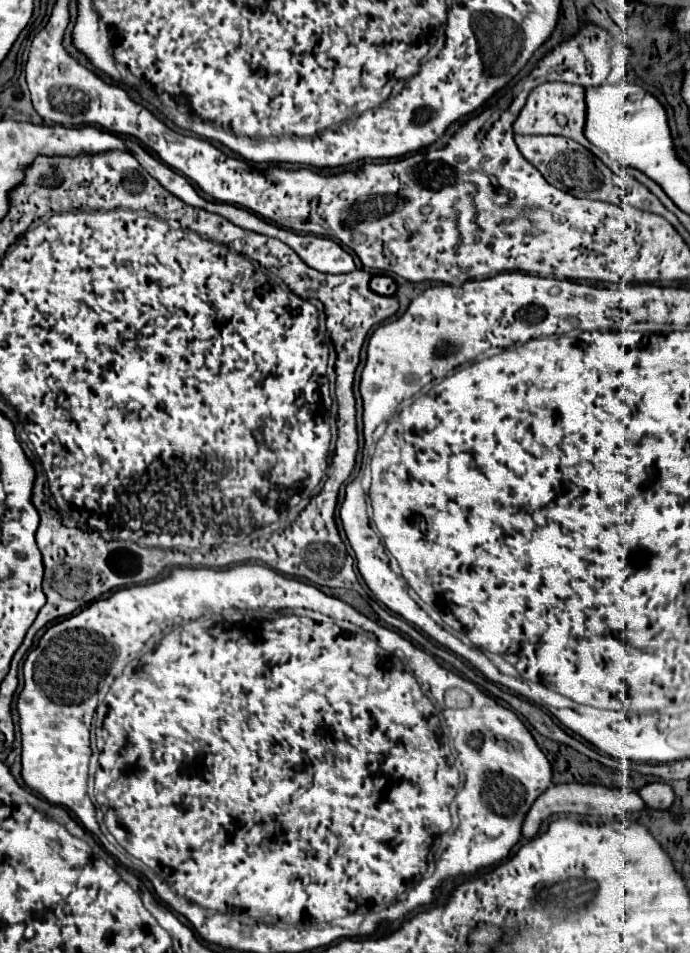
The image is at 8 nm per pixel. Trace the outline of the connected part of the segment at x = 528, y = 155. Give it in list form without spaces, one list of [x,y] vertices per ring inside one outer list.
[[[514,136],[522,156],[546,178],[548,184],[576,196],[588,200],[602,200],[612,204],[628,202],[628,190],[622,186],[622,180],[604,166],[590,150],[580,146],[578,142],[564,136]]]

